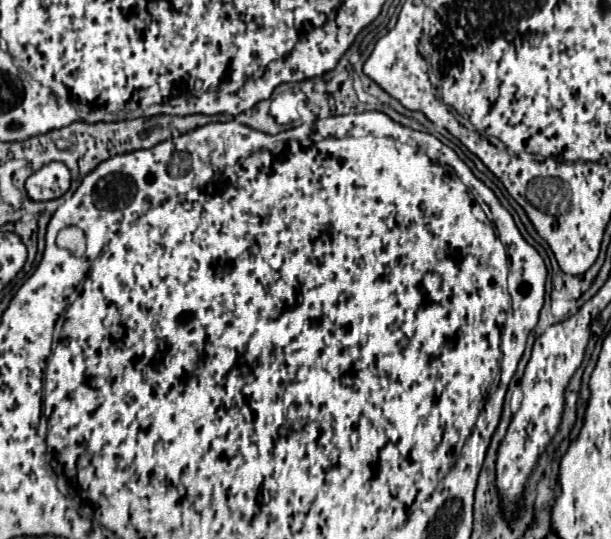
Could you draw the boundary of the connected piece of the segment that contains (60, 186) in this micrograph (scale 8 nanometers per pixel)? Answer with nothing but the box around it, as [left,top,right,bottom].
[26,161,71,201]

